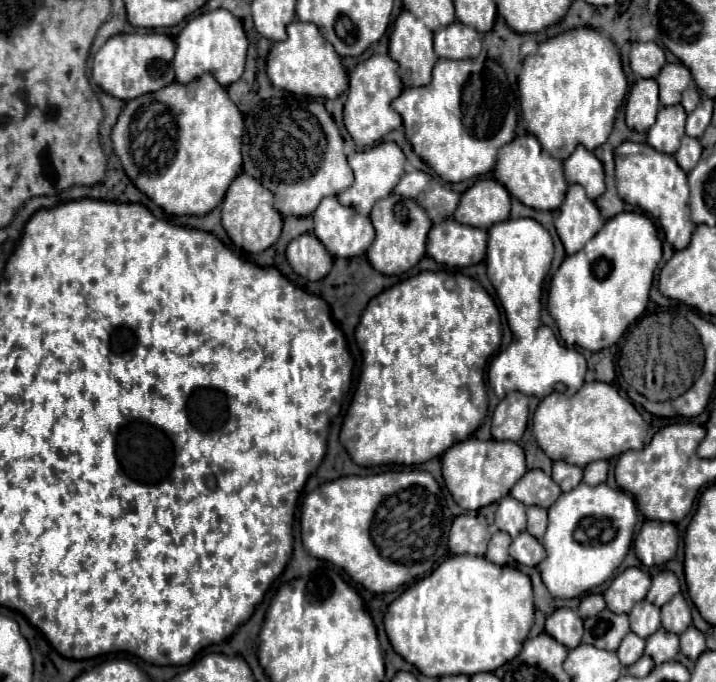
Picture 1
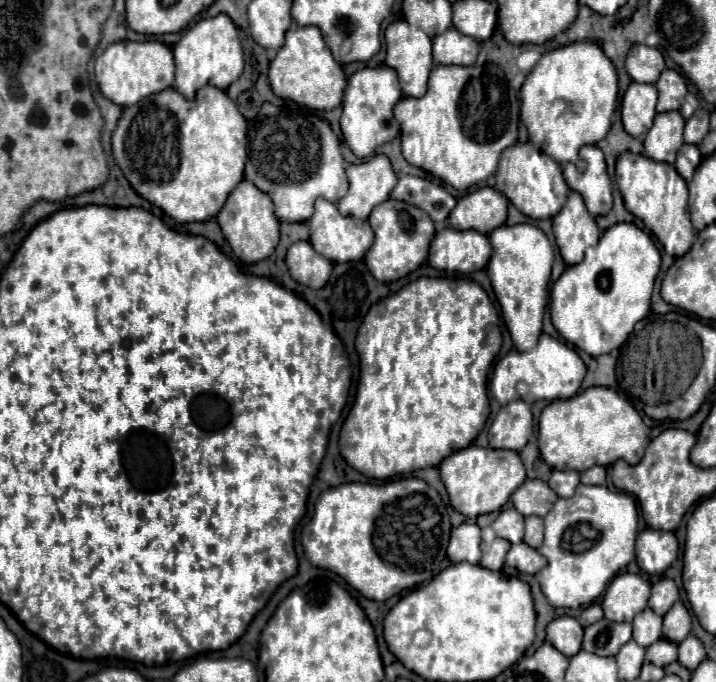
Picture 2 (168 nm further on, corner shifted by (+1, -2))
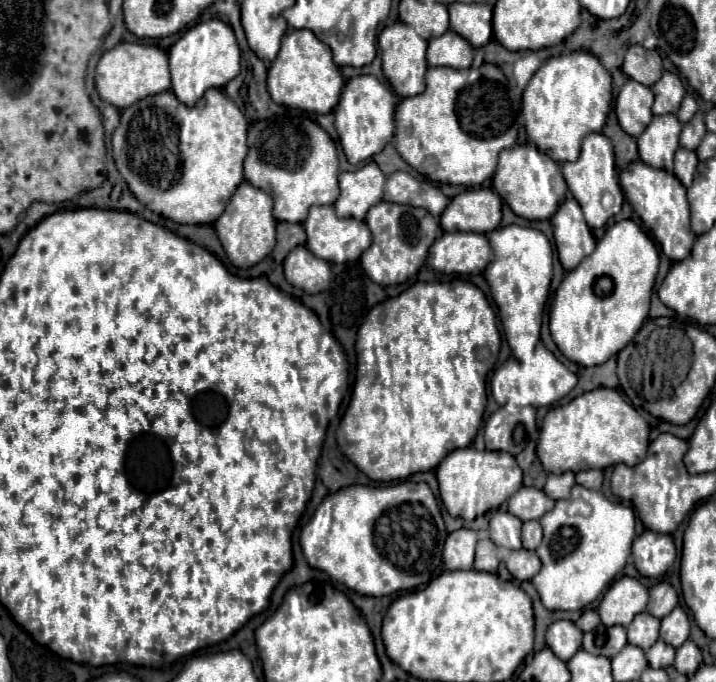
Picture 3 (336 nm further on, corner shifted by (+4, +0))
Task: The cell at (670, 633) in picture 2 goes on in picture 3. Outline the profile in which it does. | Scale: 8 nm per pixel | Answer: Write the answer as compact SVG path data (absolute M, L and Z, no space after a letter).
M677 606L671 614L661 620L661 634L667 644L679 648L689 638L689 618L681 606Z

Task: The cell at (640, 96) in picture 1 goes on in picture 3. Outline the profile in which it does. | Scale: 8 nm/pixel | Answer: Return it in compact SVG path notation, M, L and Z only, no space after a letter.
M627 80L615 102L615 112L617 112L621 128L629 136L637 138L649 126L653 118L651 106L653 106L651 88L635 80Z

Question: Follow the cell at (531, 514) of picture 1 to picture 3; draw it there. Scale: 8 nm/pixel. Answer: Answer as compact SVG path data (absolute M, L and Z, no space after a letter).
M537 520L523 522L523 532L521 532L523 548L535 550L535 548L541 544L541 538L543 538L543 530L541 530L541 526L539 526Z

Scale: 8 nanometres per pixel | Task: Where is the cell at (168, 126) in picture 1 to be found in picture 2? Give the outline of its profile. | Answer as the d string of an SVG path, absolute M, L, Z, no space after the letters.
M204 86L194 100L186 100L178 90L168 88L124 108L112 134L112 154L132 188L150 204L164 208L164 212L180 224L206 222L222 210L230 192L244 178L246 118L238 112L228 94L216 86Z

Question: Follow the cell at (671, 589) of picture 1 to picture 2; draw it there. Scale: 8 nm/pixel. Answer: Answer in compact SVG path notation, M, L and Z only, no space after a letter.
M660 578L656 584L652 584L652 596L650 596L650 608L654 612L658 612L660 616L664 616L674 602L678 602L678 588L674 584L674 580L670 578Z

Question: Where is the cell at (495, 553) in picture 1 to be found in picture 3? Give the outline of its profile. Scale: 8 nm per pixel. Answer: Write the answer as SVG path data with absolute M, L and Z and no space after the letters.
M489 538L477 542L477 554L475 554L475 570L483 572L497 572L499 564L499 546L495 546Z

